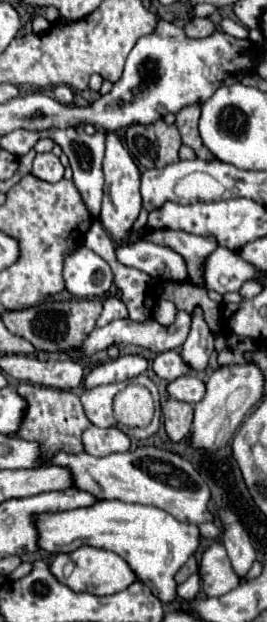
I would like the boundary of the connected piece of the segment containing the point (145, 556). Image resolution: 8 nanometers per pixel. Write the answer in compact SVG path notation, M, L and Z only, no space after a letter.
M98 501L96 505L84 509L42 513L38 515L36 525L40 533L38 545L44 551L70 553L82 545L92 545L98 549L108 549L118 553L124 561L128 561L128 565L138 575L138 579L144 581L144 585L148 585L152 593L156 593L156 597L160 597L160 601L164 603L174 601L176 583L178 585L184 583L192 573L198 571L196 557L190 557L200 545L198 527L192 523L178 521L170 513L158 507L124 503L124 501Z

